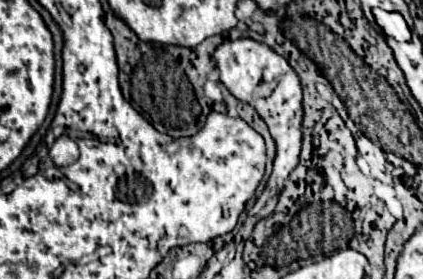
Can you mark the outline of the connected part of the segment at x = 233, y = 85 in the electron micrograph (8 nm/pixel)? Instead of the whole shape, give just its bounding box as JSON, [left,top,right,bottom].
[214,38,304,224]

